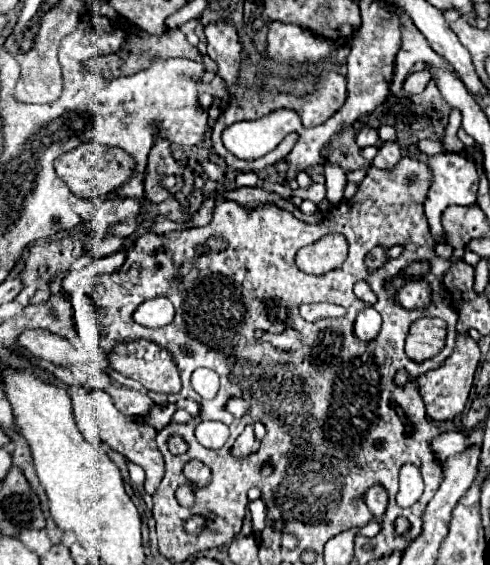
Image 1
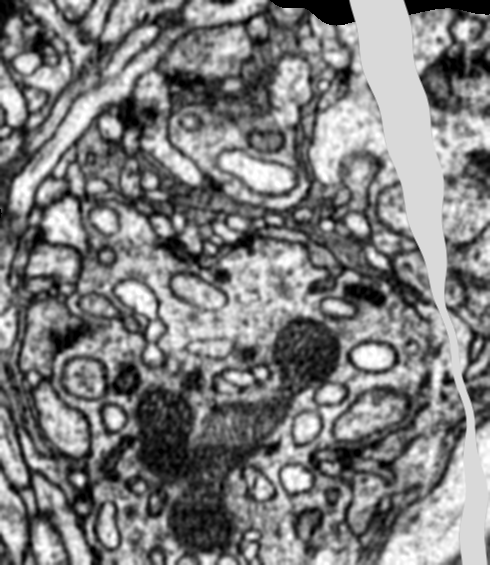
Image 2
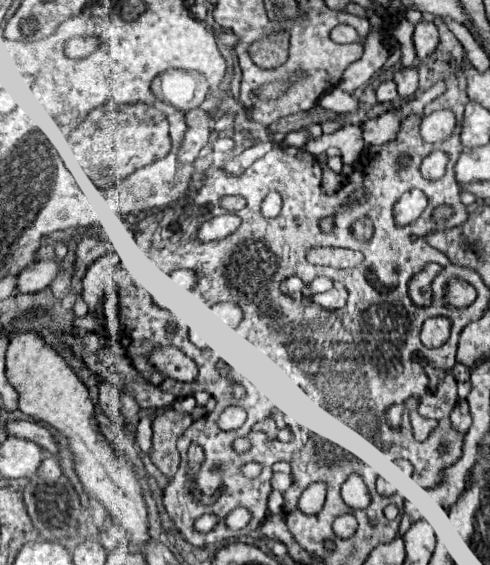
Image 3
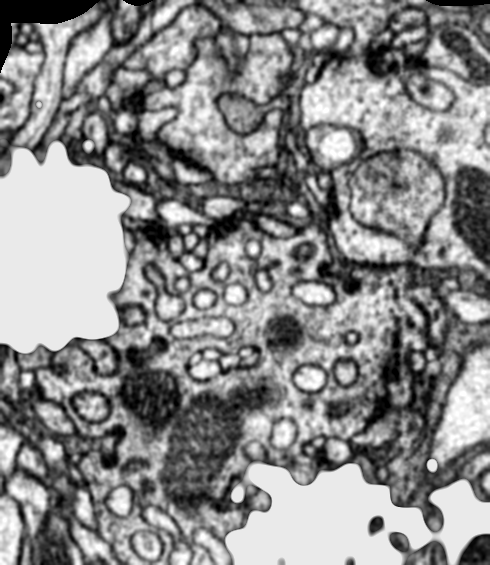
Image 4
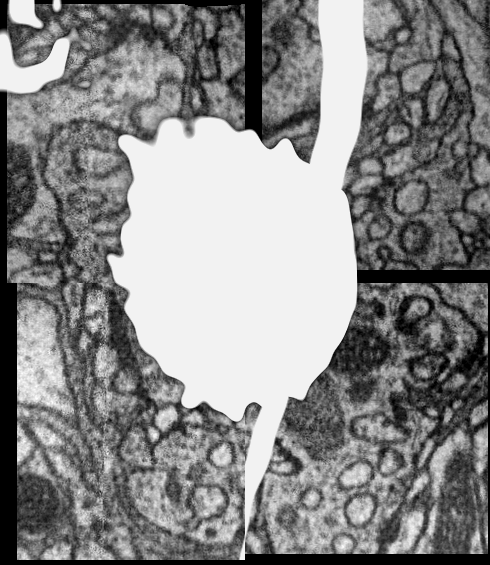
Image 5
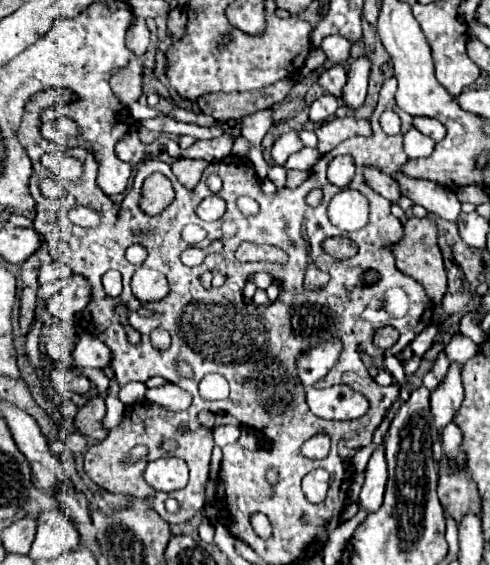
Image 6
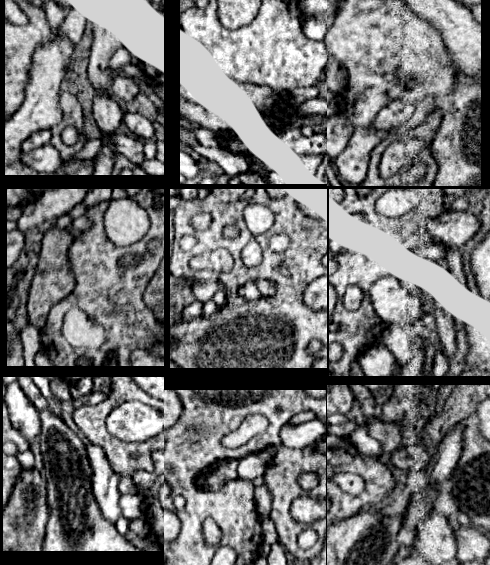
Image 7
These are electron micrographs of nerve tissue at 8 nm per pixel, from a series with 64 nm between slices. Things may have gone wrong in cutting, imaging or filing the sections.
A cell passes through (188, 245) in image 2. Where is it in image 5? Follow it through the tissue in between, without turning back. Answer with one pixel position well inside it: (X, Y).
(370, 165)

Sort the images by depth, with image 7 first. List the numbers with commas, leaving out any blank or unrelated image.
7, 6, 5, 4, 3, 2, 1

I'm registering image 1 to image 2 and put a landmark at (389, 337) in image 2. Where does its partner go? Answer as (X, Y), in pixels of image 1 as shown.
(138, 294)

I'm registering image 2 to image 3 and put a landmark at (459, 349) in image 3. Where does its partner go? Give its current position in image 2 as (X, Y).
(85, 435)

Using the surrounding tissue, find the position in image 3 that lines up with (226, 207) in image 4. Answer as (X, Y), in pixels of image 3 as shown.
(297, 134)

